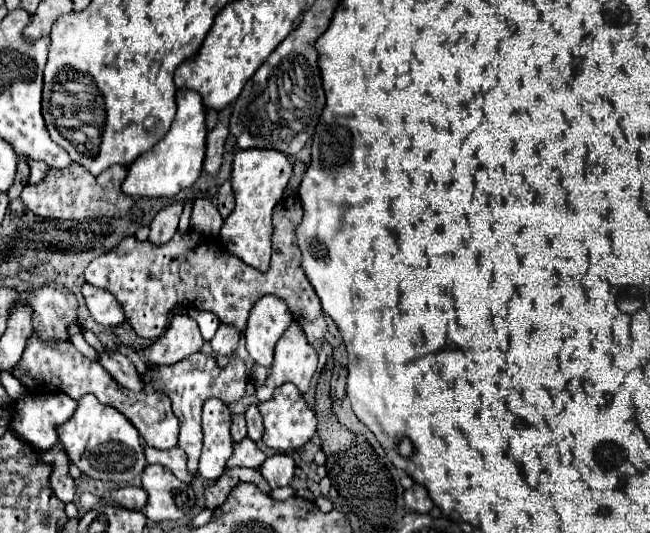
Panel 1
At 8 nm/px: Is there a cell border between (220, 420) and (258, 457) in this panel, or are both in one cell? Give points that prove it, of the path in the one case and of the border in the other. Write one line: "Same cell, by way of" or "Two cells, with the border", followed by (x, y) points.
Two cells, with the border (227, 468), (226, 463), (228, 462), (228, 459), (230, 459), (233, 453), (233, 442)

